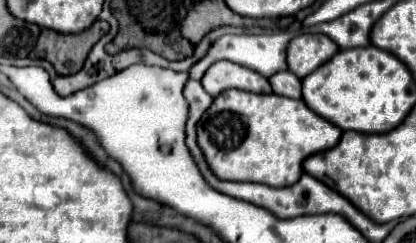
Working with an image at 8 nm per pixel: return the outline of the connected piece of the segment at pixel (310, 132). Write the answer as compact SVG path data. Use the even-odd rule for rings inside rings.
M240 89L220 93L198 123L198 147L212 173L222 181L254 181L270 187L294 185L302 175L302 161L318 151L326 151L340 139L342 131L326 119L312 113L302 99L288 99L280 95L258 95Z

